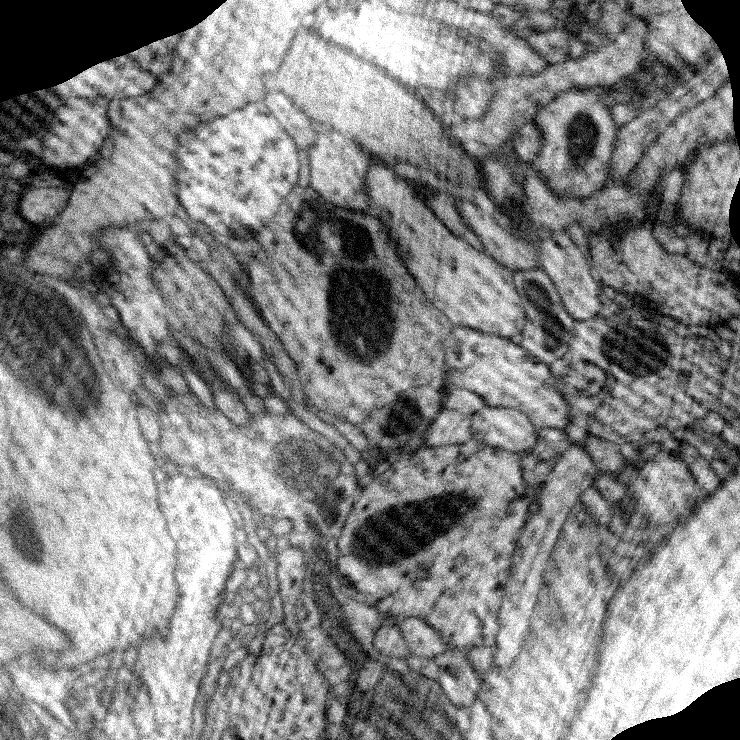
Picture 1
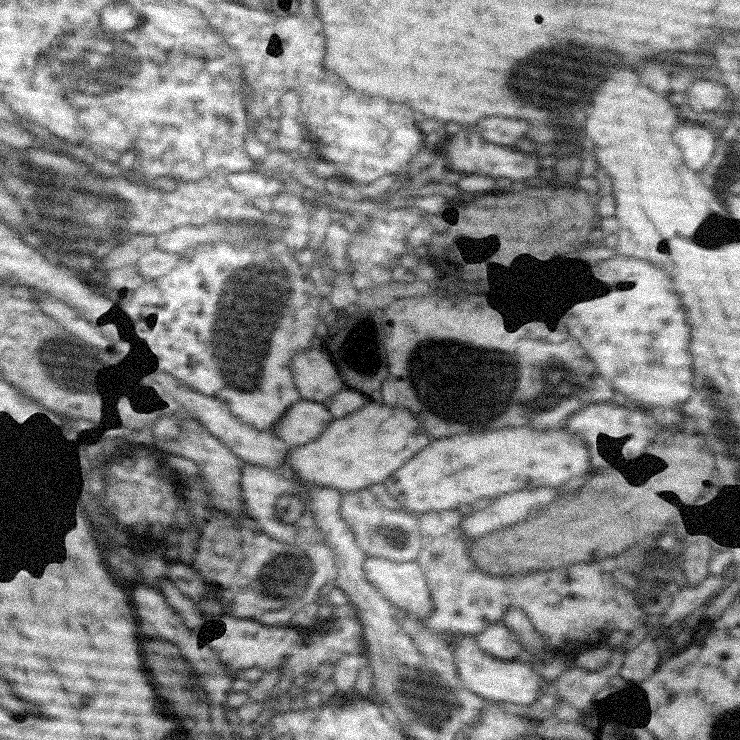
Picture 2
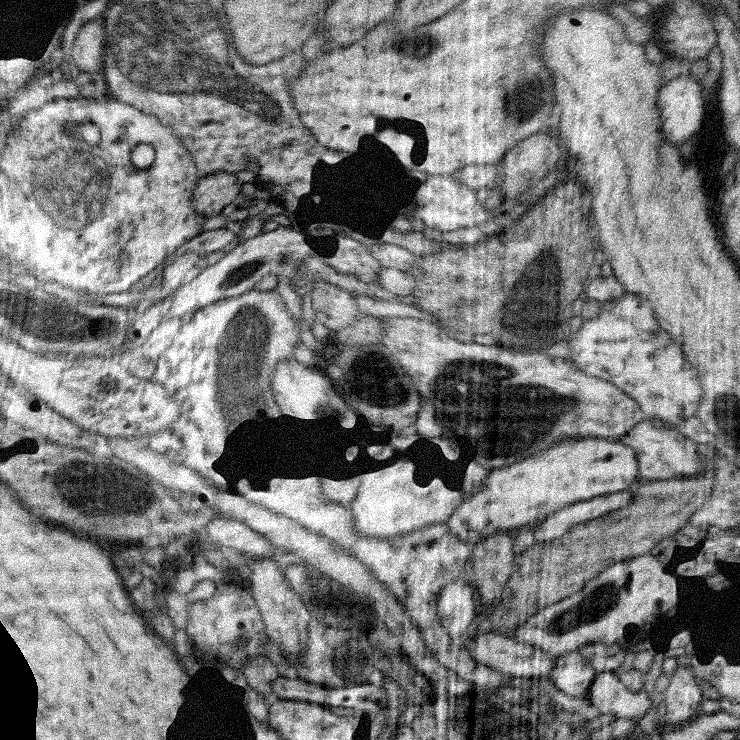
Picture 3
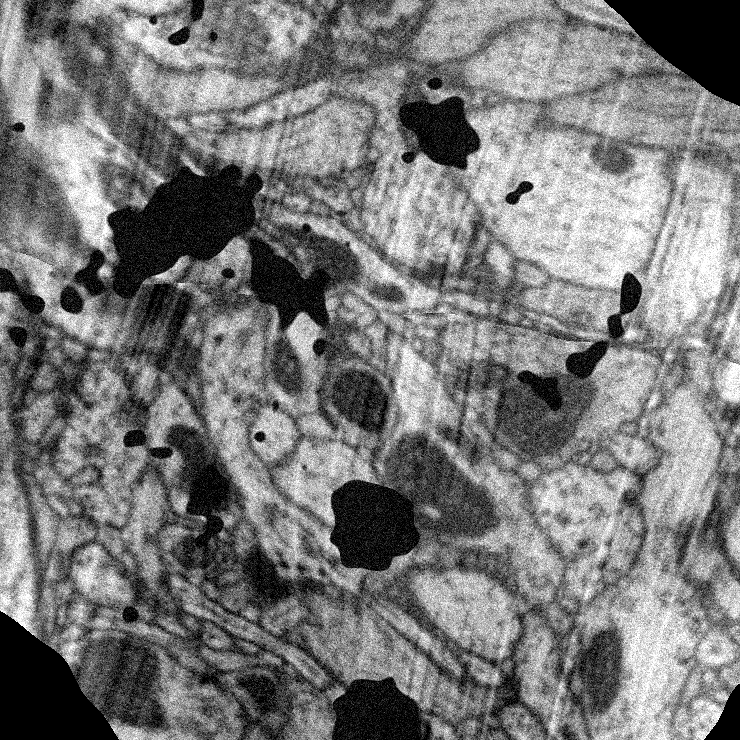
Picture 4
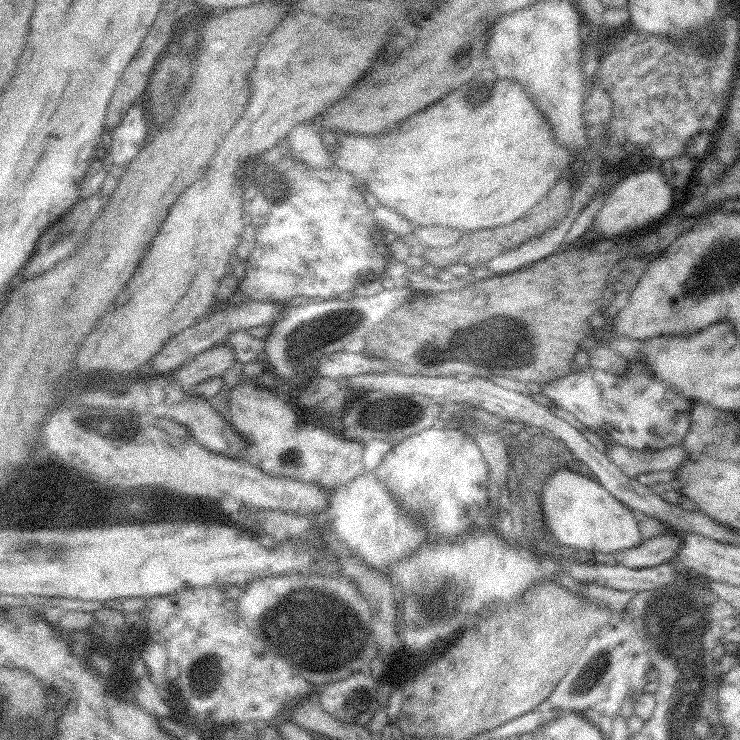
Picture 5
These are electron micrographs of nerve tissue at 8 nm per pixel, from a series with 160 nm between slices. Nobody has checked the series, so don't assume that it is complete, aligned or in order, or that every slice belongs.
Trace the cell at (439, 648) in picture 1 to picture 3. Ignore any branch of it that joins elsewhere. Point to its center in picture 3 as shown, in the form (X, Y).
(161, 338)

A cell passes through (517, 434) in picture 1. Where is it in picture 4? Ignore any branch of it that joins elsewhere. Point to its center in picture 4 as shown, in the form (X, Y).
(272, 434)

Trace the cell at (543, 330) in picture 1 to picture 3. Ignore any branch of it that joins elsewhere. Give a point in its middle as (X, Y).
(456, 603)

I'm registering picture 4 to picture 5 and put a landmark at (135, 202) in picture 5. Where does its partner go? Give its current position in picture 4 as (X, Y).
(310, 57)

